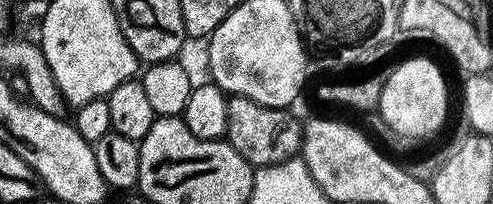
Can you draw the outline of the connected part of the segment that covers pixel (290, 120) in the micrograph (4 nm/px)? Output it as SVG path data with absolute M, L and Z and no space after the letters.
M242 96L227 99L227 137L230 146L254 169L260 170L272 164L282 164L294 159L301 150L302 121L283 108L268 108L251 102Z

